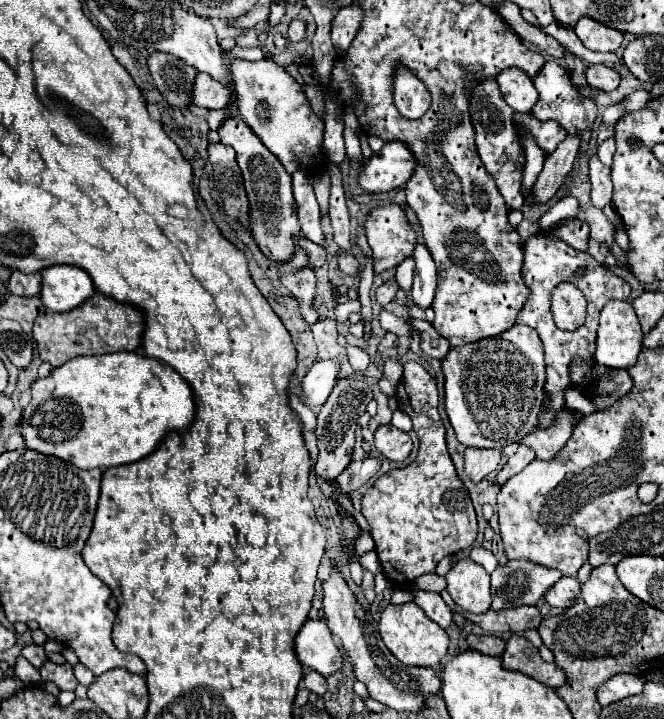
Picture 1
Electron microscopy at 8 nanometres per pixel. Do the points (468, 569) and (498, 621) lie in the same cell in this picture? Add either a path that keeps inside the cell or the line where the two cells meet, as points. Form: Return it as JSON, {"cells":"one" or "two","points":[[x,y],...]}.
{"cells":"two","points":[[446,588],[451,598],[453,598],[453,602],[457,604],[457,608],[461,608],[463,612],[482,614],[490,609]]}

